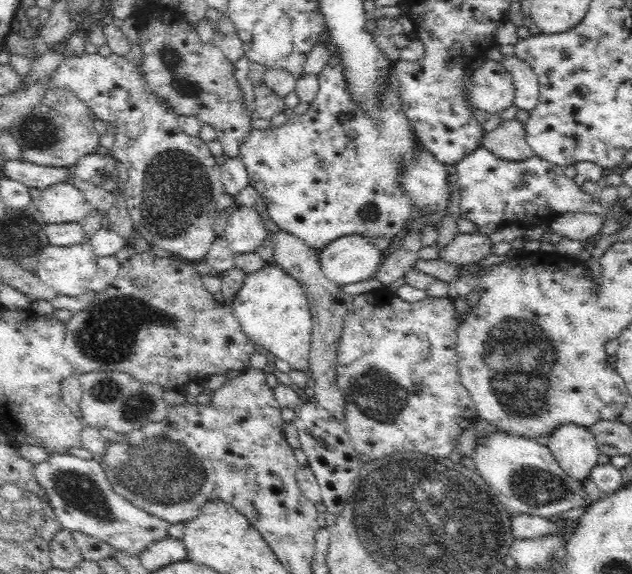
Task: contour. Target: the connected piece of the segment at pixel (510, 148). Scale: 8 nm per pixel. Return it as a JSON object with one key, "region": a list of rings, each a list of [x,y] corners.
{"region":[[[516,118],[501,122],[493,131],[484,134],[481,145],[497,158],[518,162],[533,157],[533,150],[524,138],[524,125]]]}

